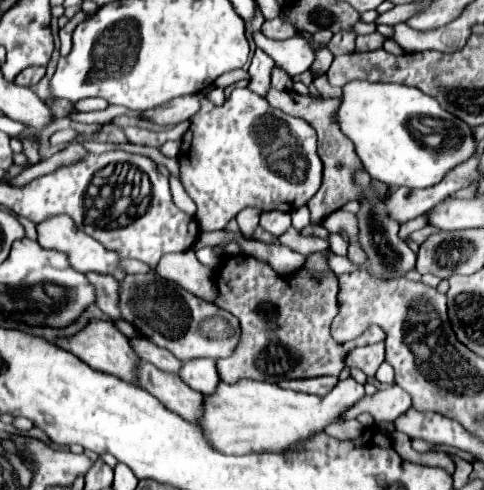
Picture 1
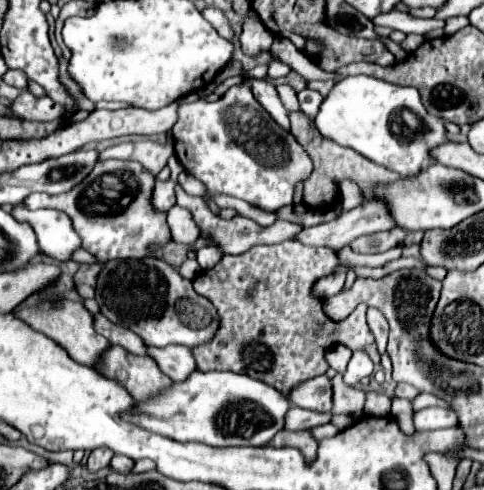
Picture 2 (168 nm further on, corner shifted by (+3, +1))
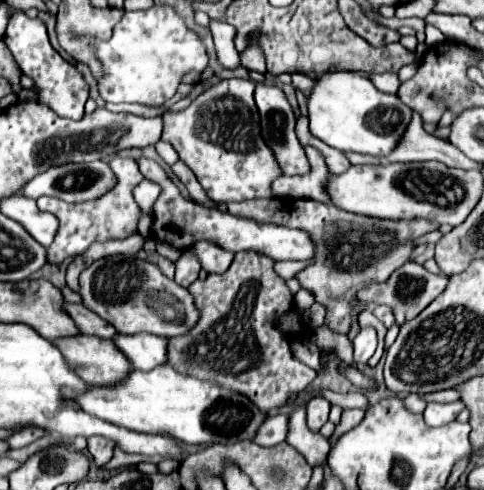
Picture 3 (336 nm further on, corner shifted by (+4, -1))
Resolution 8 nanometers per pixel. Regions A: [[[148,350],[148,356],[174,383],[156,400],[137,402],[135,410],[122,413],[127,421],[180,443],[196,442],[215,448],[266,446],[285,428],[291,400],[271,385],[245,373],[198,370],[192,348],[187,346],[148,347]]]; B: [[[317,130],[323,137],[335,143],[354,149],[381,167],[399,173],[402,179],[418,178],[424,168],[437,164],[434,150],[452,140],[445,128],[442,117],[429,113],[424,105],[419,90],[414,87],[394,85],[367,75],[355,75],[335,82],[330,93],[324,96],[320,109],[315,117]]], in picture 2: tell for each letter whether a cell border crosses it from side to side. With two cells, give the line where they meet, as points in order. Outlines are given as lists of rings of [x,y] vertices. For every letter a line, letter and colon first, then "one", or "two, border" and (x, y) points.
A: two, border (197, 370), (187, 380), (174, 383)
B: one

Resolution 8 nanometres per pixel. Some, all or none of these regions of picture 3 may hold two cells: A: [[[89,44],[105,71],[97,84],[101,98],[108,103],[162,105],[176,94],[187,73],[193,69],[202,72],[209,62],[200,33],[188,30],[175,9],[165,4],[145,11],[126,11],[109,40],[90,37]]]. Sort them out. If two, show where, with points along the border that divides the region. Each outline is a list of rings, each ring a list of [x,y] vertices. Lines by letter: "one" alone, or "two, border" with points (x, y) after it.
A: one

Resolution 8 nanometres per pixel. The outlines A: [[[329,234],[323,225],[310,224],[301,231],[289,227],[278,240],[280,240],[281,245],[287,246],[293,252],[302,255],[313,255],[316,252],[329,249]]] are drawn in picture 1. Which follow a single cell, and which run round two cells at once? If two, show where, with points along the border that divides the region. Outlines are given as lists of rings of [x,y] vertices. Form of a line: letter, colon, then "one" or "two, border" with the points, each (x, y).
A: two, border (299, 232), (304, 235), (315, 235), (327, 241)

